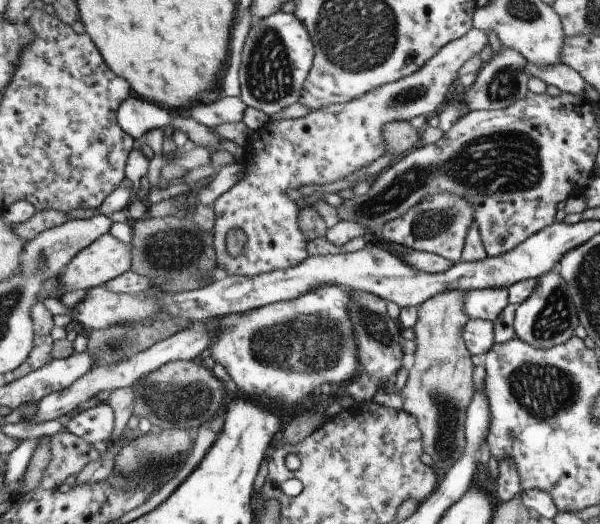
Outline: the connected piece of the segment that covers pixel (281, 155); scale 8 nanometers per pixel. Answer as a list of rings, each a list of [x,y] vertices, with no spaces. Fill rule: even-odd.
[[[470,28],[462,37],[449,41],[439,49],[426,63],[413,74],[404,76],[392,83],[381,85],[371,92],[361,95],[360,99],[330,104],[301,118],[290,118],[279,122],[268,121],[264,129],[254,132],[248,142],[248,152],[251,163],[244,164],[246,174],[233,187],[217,197],[213,202],[215,222],[213,225],[213,248],[216,253],[216,263],[221,275],[254,277],[274,270],[283,270],[298,265],[309,255],[306,242],[296,225],[298,209],[286,198],[284,191],[296,189],[307,183],[330,183],[336,179],[345,178],[352,171],[368,165],[377,157],[383,155],[385,146],[381,138],[381,127],[392,120],[409,120],[417,115],[429,117],[450,97],[450,91],[456,83],[456,71],[470,57],[478,55],[482,47],[488,43],[487,35]],[[230,229],[241,229],[247,237],[242,253],[230,257],[224,246],[226,232]]]

